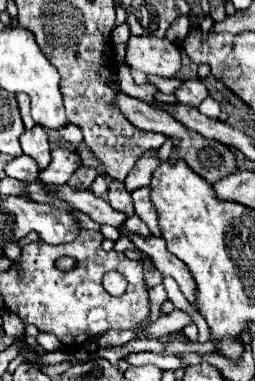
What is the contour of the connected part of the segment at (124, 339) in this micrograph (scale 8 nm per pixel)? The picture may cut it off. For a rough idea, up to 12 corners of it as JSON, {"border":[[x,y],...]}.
{"border":[[138,329],[110,331],[98,337],[98,347],[128,343]]}

